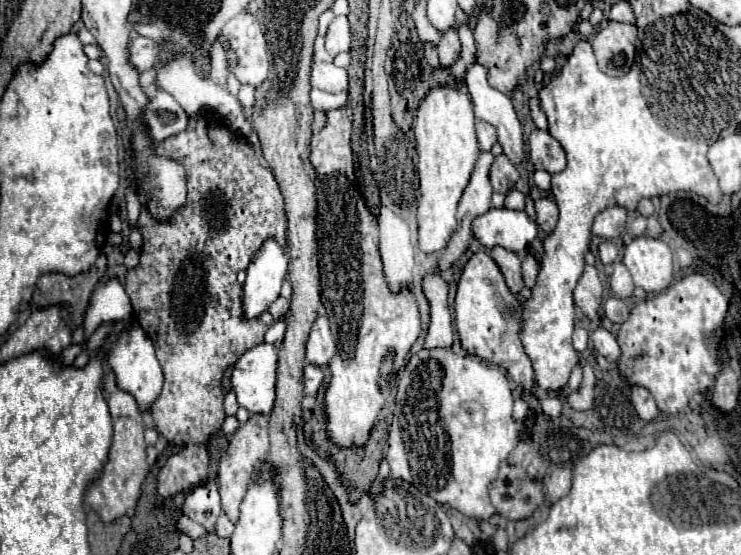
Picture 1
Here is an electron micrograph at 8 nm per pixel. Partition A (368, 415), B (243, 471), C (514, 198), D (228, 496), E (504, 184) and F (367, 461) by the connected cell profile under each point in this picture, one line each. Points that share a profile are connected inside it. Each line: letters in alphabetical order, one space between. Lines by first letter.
A
B D
C
E
F

